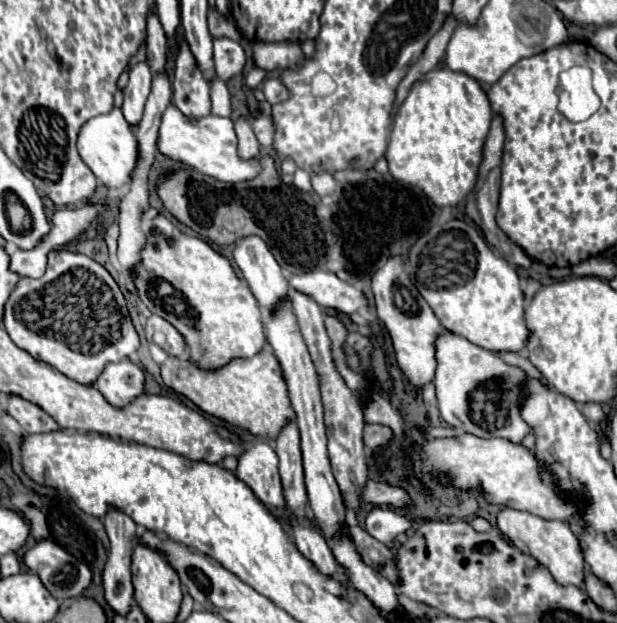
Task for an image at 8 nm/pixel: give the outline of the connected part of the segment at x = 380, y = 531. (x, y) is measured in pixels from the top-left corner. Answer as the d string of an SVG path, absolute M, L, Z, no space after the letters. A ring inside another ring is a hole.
M373 508L367 516L367 522L365 522L365 530L379 542L383 542L385 546L393 546L393 540L397 534L403 534L411 522L397 514L395 510L389 510L389 508Z

